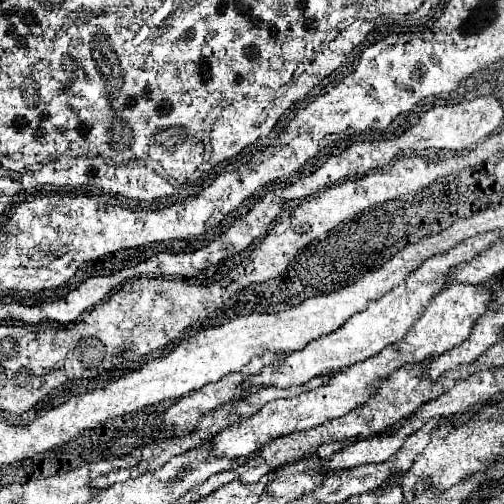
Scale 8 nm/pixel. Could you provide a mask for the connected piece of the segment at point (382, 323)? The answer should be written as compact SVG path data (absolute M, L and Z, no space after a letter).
M489 232L485 236L477 236L473 240L467 240L465 244L453 248L453 252L447 252L445 256L433 256L433 258L425 260L419 268L415 268L405 278L403 284L395 286L385 296L381 296L379 300L371 300L363 312L349 318L339 330L329 332L329 334L313 340L309 346L305 346L299 352L283 356L283 362L279 366L267 366L267 368L263 368L261 374L249 376L249 380L245 380L245 388L303 386L317 376L329 374L331 370L341 370L341 368L353 366L355 362L363 362L371 356L375 356L387 344L393 344L393 340L399 340L401 336L405 336L409 324L413 324L413 320L421 314L421 308L425 308L425 304L429 304L429 300L437 292L441 292L443 280L445 280L451 266L457 266L465 260L475 258L477 254L483 254L489 248L489 244L495 244L497 240L501 240L497 236L497 232Z

